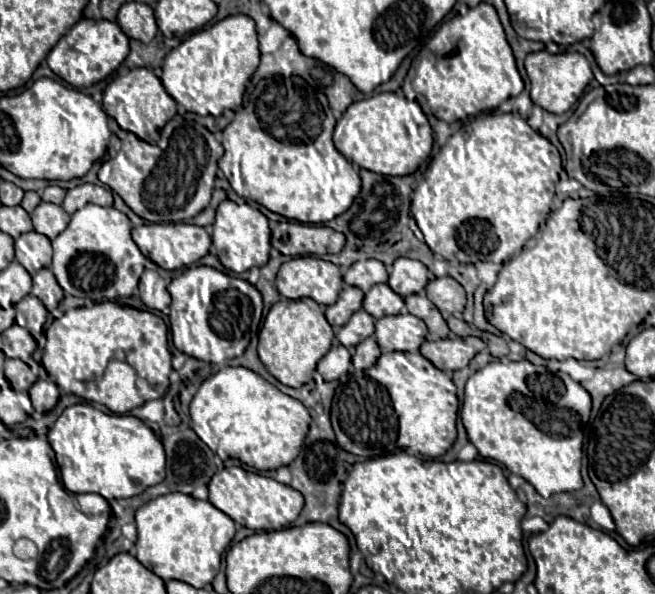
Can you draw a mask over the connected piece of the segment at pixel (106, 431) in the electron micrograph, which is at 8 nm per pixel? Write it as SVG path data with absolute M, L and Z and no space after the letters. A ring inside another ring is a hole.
M75 404L65 408L47 436L69 492L95 492L105 500L131 498L165 478L163 444L147 424L131 414L105 414L91 404Z

